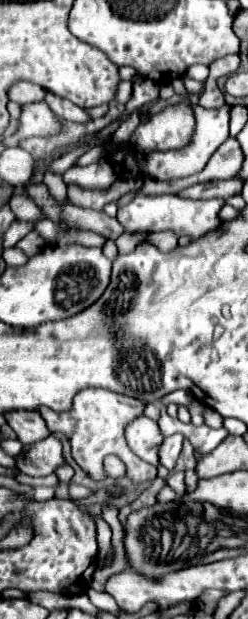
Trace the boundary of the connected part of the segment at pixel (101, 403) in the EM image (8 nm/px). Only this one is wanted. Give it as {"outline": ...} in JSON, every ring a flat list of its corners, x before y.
{"outline":[[89,388,89,390,81,390,75,400,73,400,73,408,69,412,53,412,53,410,39,410,47,428,53,432,63,432,69,442,71,442,71,452,75,462,95,480,101,480,103,474,103,458,109,454,115,454,123,460,125,470,127,470,127,478,131,478,133,482,143,482,149,478,157,476,157,468,149,466,145,462,141,462,127,446,125,442,125,428,127,424,131,424,135,418,139,418,145,410,145,404,137,398,131,396,123,396,123,394,113,394,109,390,101,390,101,388]]}

